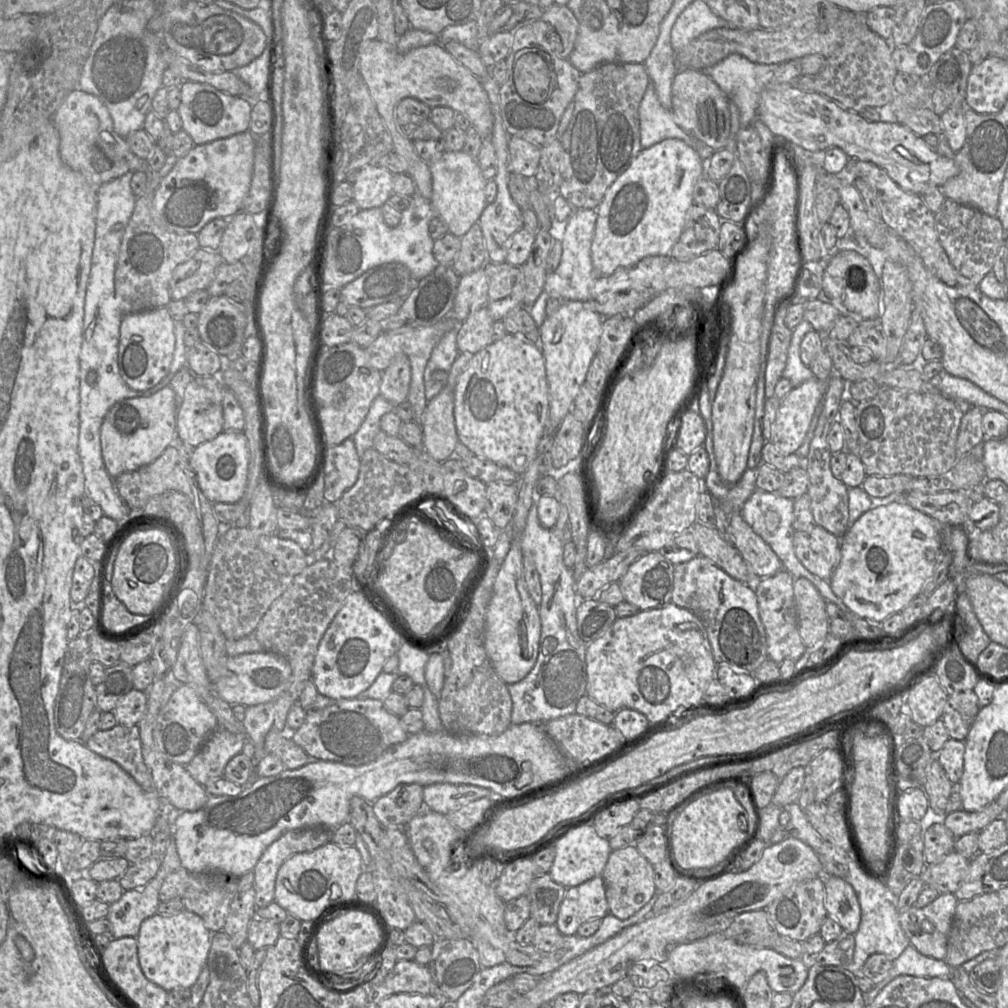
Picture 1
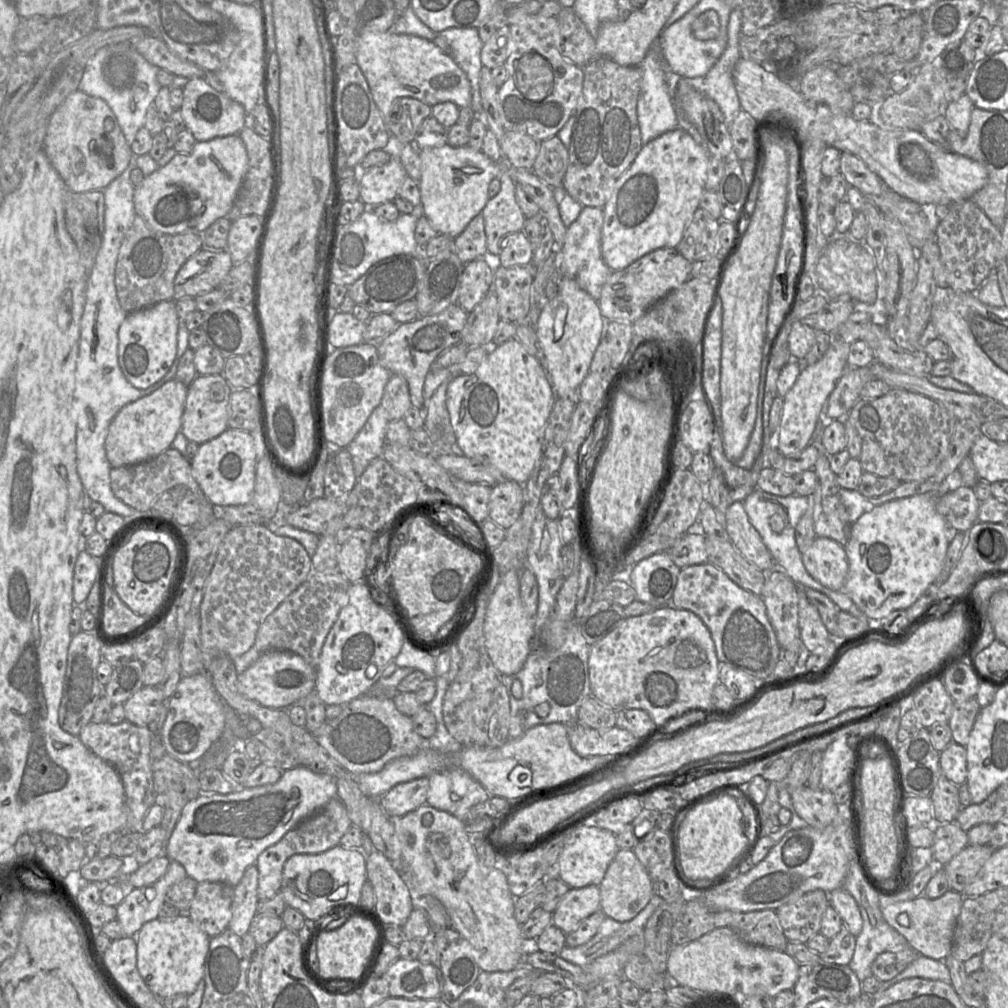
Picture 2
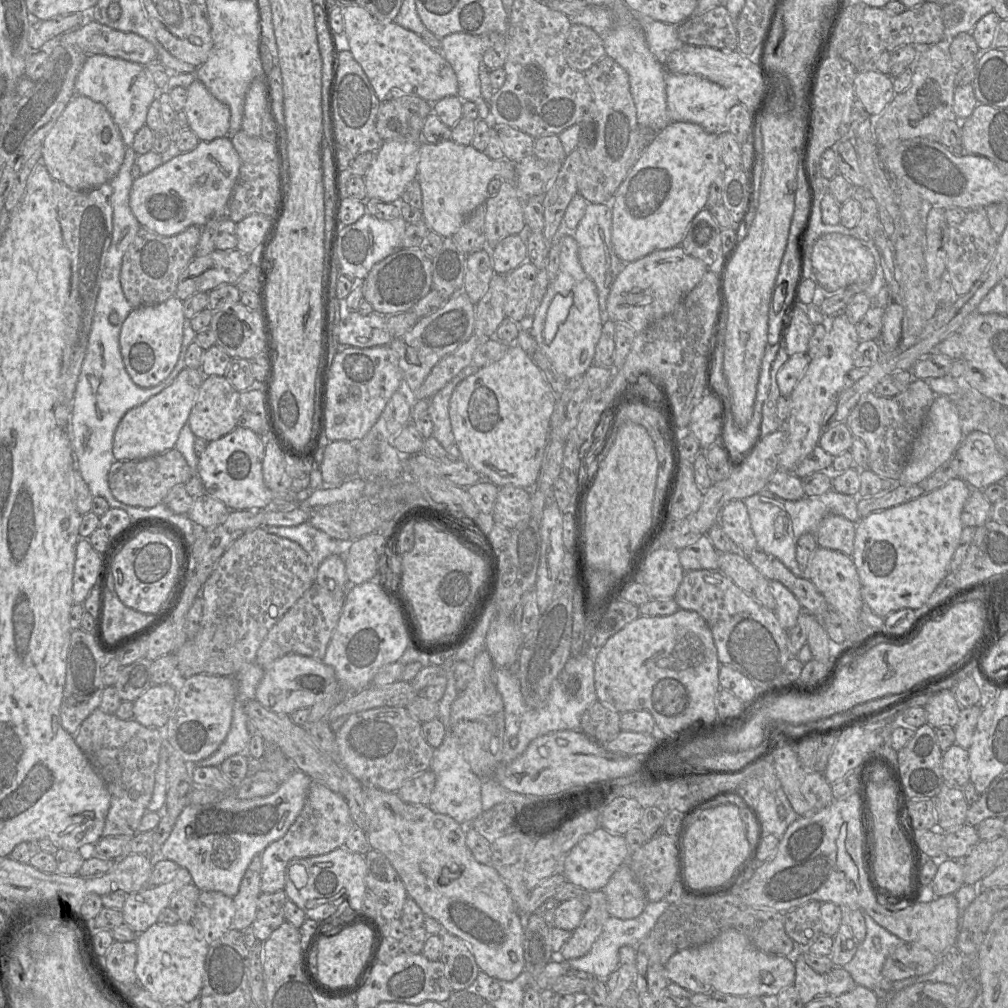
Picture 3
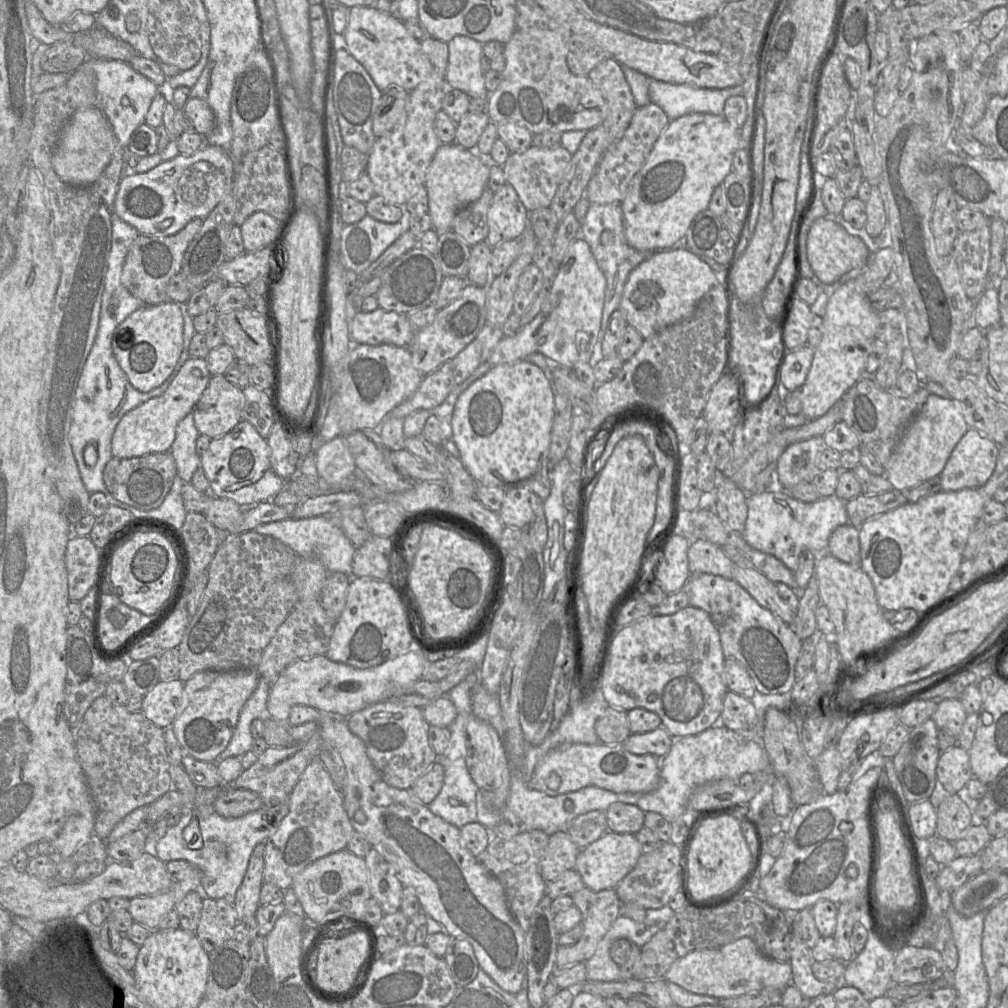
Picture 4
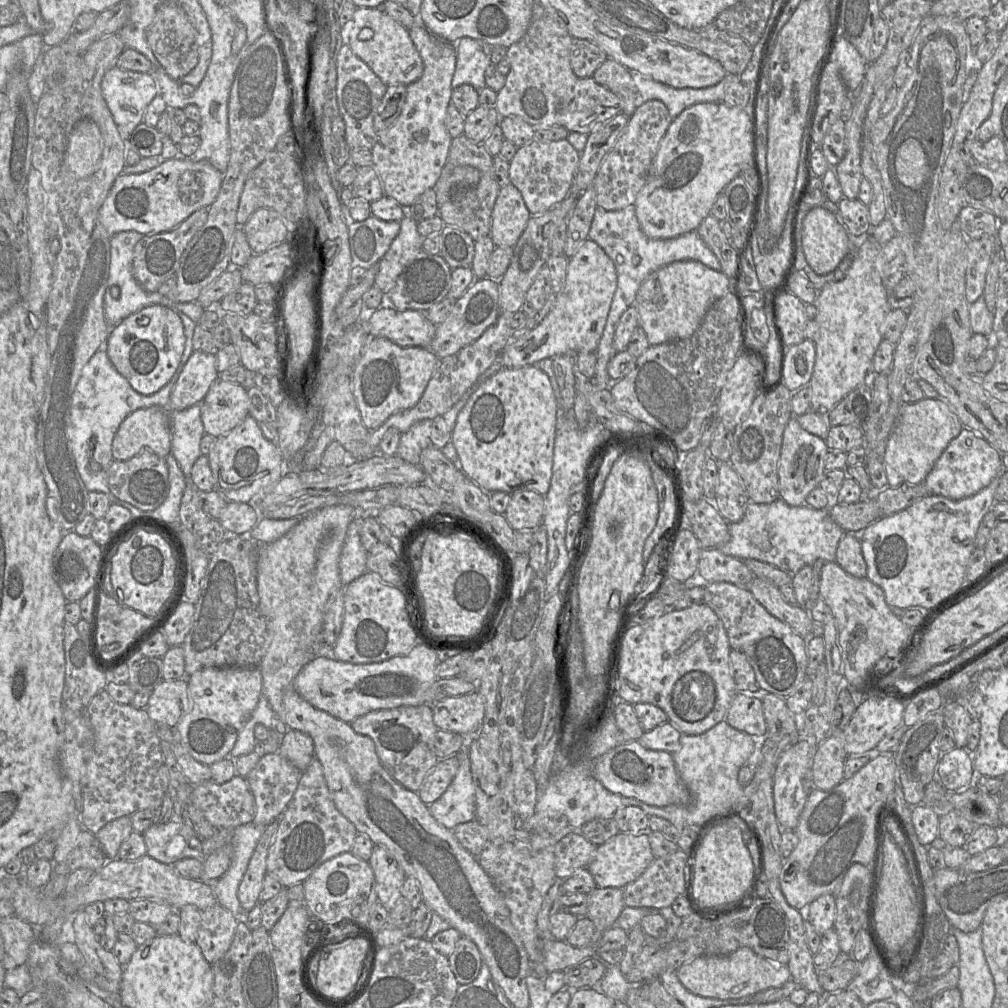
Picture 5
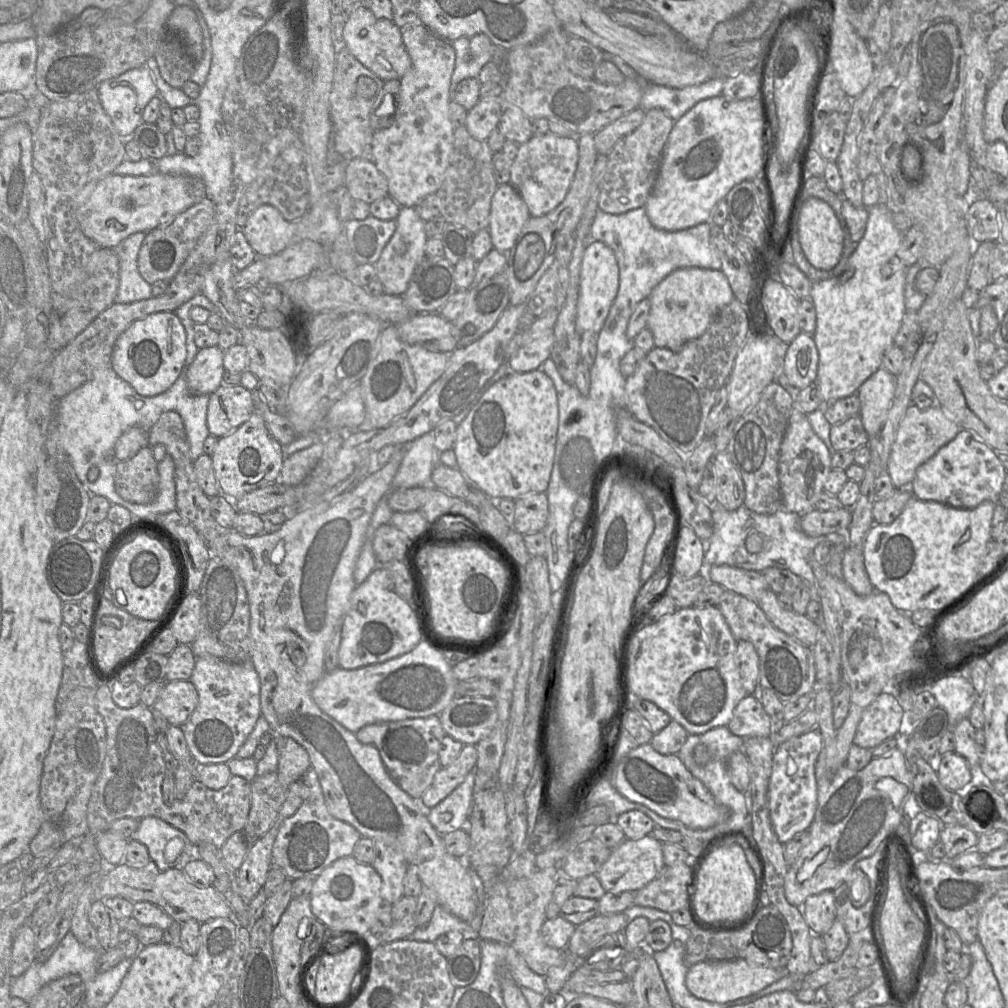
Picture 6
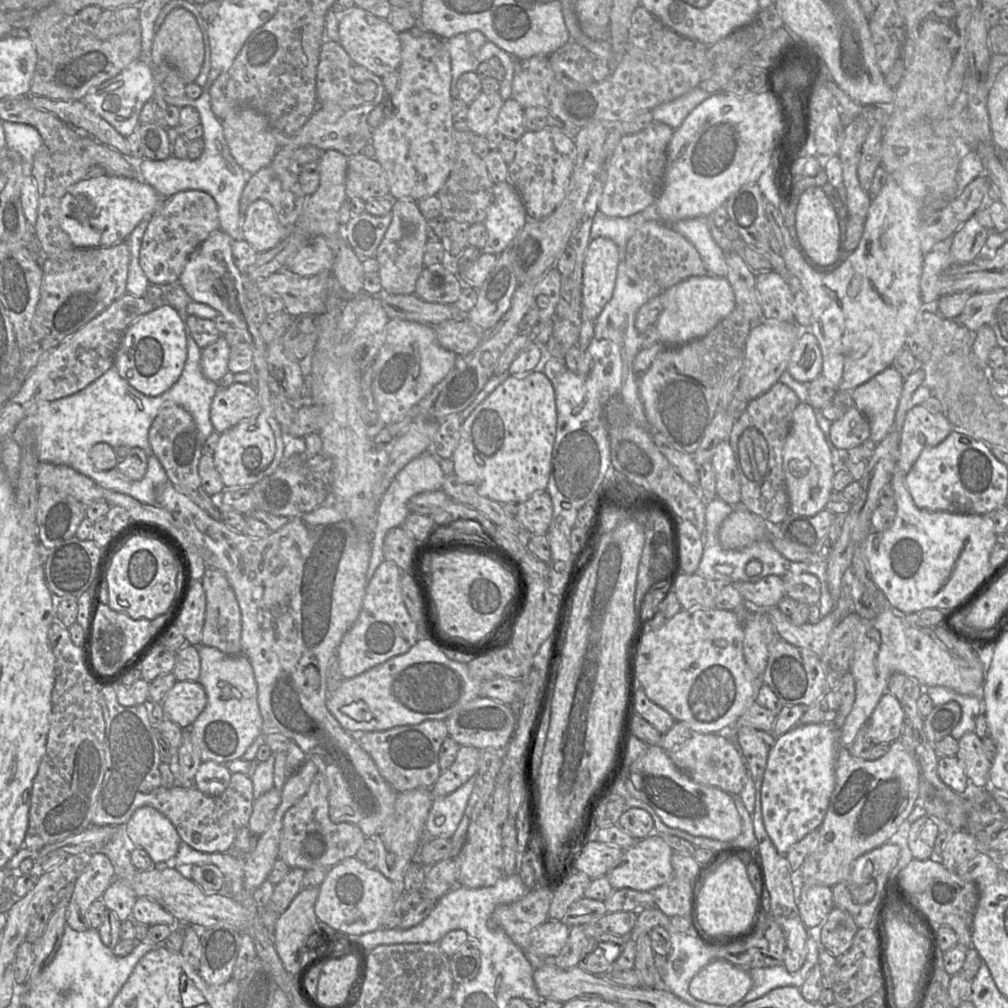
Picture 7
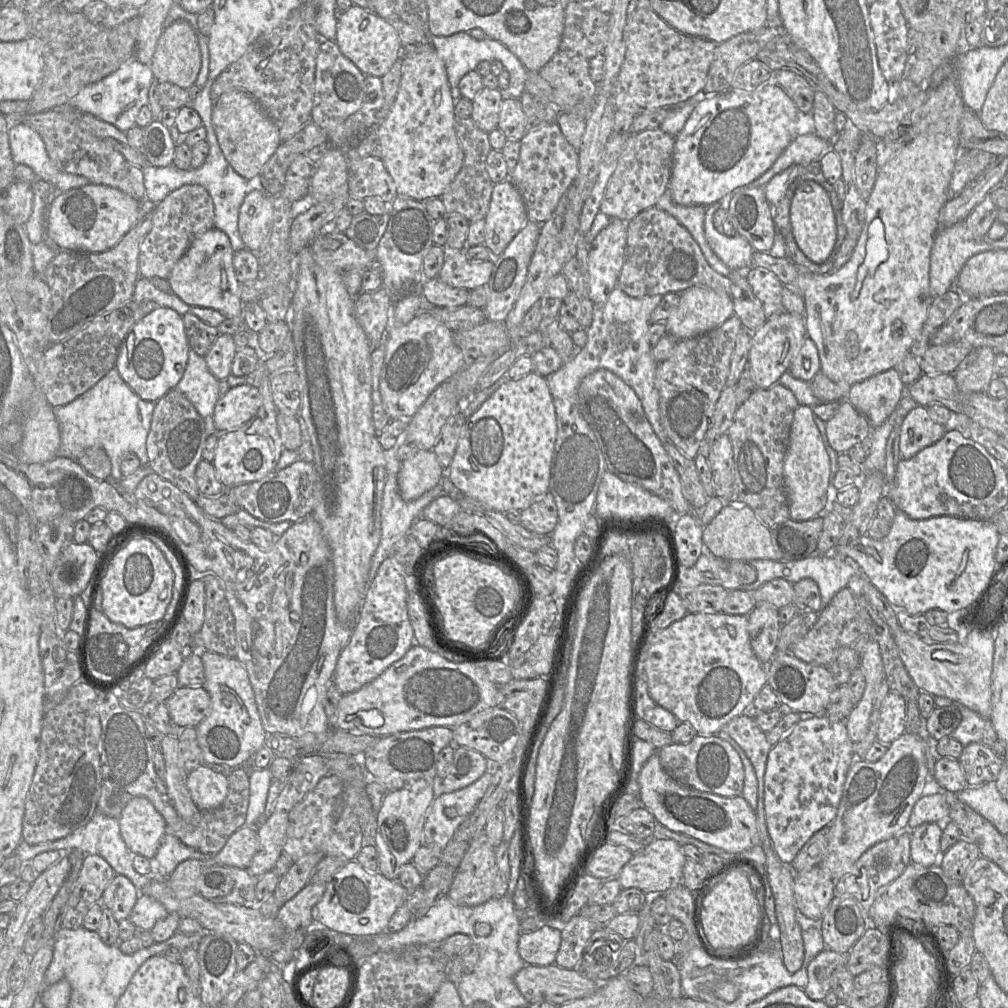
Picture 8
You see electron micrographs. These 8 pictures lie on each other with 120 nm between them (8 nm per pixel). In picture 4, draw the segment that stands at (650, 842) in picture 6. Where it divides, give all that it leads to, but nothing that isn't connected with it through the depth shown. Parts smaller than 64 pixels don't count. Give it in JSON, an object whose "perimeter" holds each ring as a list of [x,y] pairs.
{"perimeter":[[[608,830],[601,838],[581,849],[575,869],[581,875],[585,887],[595,892],[615,889],[634,869],[642,854],[641,846],[635,834],[616,833]]]}

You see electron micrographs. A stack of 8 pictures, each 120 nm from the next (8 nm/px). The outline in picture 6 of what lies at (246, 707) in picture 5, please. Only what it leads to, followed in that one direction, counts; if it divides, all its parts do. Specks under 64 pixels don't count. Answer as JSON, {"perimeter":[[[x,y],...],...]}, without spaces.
{"perimeter":[[[199,656],[196,657],[189,680],[197,691],[198,704],[188,720],[181,726],[188,749],[197,765],[227,763],[236,757],[238,750],[261,716],[259,676],[250,661],[229,662],[214,656]]]}

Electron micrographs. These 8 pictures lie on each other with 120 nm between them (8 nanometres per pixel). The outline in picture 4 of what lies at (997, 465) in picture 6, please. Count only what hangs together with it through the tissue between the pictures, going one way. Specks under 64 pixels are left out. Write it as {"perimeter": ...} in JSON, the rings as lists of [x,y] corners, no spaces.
{"perimeter":[[[969,428],[953,449],[939,475],[946,492],[983,486],[993,474],[999,446],[975,428]]]}

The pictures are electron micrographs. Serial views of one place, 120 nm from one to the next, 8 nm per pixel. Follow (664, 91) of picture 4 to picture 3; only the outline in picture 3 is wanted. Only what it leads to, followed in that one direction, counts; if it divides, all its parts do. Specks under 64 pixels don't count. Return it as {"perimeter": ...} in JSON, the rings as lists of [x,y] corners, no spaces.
{"perimeter":[[[666,73],[665,86],[667,110],[671,122],[691,122],[716,135],[728,131],[728,111],[739,103],[737,95],[732,90],[693,74]]]}

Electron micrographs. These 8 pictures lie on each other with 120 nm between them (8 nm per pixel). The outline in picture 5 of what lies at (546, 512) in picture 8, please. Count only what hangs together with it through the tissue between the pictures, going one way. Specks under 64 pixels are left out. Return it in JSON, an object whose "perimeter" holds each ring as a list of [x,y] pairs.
{"perimeter":[[[516,491],[510,494],[504,516],[514,531],[533,530],[543,522],[544,509],[544,496],[536,491]]]}

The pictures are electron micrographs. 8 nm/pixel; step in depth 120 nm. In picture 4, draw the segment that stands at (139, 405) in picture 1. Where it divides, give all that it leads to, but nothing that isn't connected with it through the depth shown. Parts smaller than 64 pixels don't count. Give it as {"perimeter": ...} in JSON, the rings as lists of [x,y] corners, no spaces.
{"perimeter":[[[190,357],[162,395],[148,400],[122,417],[113,433],[112,455],[115,458],[128,459],[150,453],[169,452],[178,423],[193,412],[211,377],[206,359]]]}

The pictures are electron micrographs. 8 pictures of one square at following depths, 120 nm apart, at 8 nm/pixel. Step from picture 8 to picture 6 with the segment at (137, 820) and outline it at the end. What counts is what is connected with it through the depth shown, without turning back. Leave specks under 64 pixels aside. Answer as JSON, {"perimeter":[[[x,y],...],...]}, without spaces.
{"perimeter":[[[155,816],[140,819],[130,839],[147,847],[150,860],[159,870],[182,870],[189,861],[199,858],[198,845],[192,844],[181,830]]]}

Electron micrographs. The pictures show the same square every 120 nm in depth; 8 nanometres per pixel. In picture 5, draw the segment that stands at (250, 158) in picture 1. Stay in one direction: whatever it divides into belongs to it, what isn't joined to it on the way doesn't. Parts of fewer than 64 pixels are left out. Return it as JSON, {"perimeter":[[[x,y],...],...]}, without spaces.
{"perimeter":[[[188,158],[164,160],[155,168],[139,174],[120,174],[99,210],[99,220],[109,236],[121,231],[137,231],[142,235],[154,235],[179,226],[193,212],[209,208],[215,201],[223,181],[223,173],[206,160],[191,161]]]}

